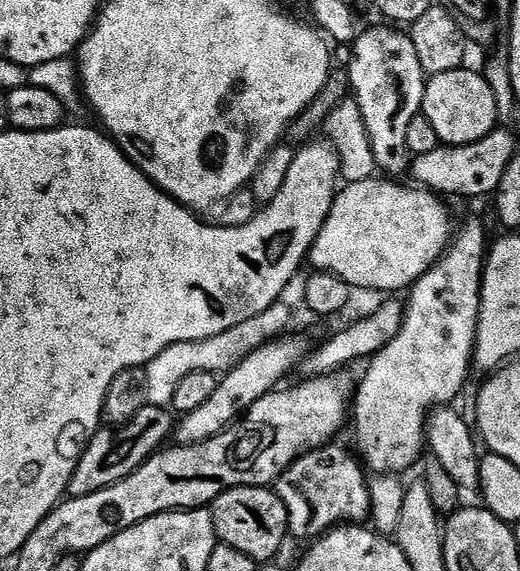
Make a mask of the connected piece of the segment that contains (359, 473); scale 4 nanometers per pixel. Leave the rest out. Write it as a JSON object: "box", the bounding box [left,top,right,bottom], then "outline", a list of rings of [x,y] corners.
{"box":[274,447,371,542],"outline":[[[332,447],[316,448],[299,456],[274,485],[276,495],[286,506],[289,533],[300,540],[312,542],[345,522],[369,519],[371,494],[366,480],[364,482],[365,469],[342,449]]]}

